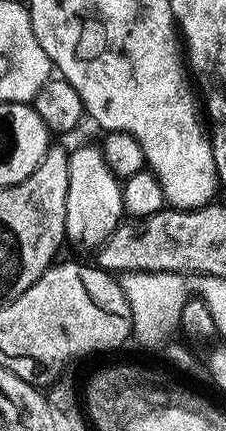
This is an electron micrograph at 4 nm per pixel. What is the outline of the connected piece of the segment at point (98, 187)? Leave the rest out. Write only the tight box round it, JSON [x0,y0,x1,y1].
[66,144,123,246]

